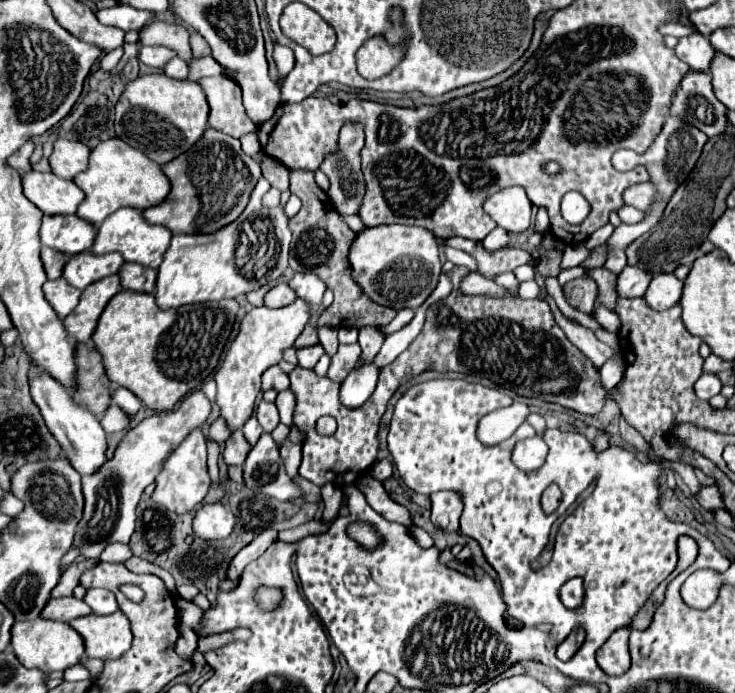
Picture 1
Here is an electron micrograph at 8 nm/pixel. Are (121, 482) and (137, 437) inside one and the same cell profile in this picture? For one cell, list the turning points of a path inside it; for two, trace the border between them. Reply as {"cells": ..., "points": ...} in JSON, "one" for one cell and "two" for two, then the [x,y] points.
{"cells":"one","points":[[133,461]]}

